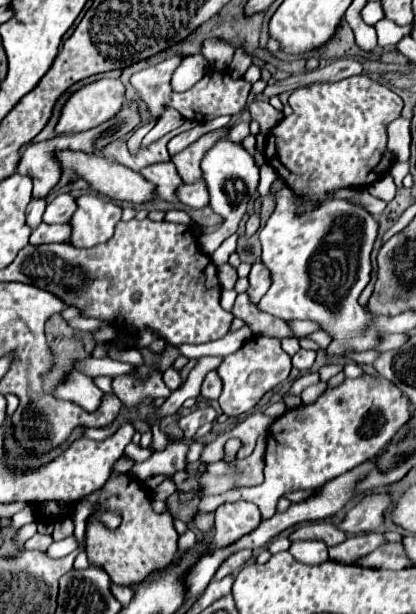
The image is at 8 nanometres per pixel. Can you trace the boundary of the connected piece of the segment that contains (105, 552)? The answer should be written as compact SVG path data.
M121 475L121 477L109 479L101 491L85 497L87 501L97 505L97 513L101 513L105 509L121 509L123 521L121 521L119 529L115 529L115 531L101 529L101 525L97 525L97 523L91 523L87 529L89 565L91 567L97 565L97 567L105 569L105 573L111 577L111 581L121 587L131 587L131 585L135 587L149 573L165 567L175 557L177 539L179 539L179 535L173 527L171 513L157 515L151 509L151 497L149 497L147 489L129 487L129 483L131 483L131 477Z

